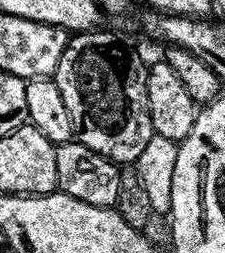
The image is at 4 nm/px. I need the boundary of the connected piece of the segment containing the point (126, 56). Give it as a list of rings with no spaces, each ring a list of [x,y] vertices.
[[[99,31],[76,32],[68,39],[65,54],[61,54],[61,62],[57,62],[53,78],[57,82],[57,90],[61,90],[65,110],[69,110],[74,139],[89,146],[89,150],[97,150],[97,154],[109,158],[114,164],[131,166],[155,135],[147,97],[148,65],[143,64],[142,58],[130,52],[113,33]]]

